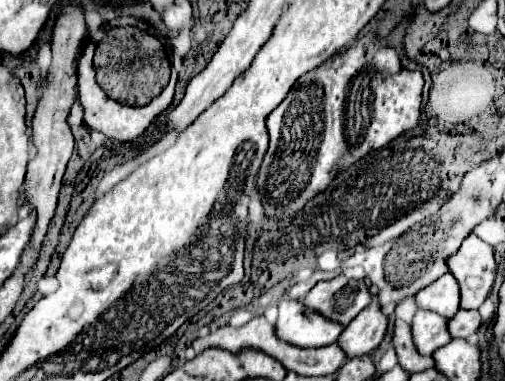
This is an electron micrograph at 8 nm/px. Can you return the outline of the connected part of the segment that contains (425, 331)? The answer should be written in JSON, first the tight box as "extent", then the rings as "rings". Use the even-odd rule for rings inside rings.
{"extent":[411,310,453,356],"rings":[[[417,310],[411,328],[415,346],[423,356],[431,356],[437,348],[453,340],[447,328],[447,318],[429,310]]]}

